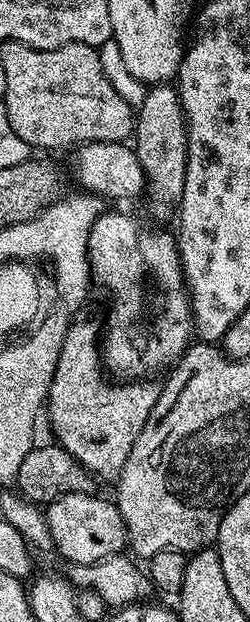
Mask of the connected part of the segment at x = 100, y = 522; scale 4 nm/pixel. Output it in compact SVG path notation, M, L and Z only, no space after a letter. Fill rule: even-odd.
M73 491L72 494L62 494L46 503L45 513L51 546L64 558L64 563L73 566L97 564L106 558L122 555L128 545L125 520L119 507L110 497L98 498L93 493Z

